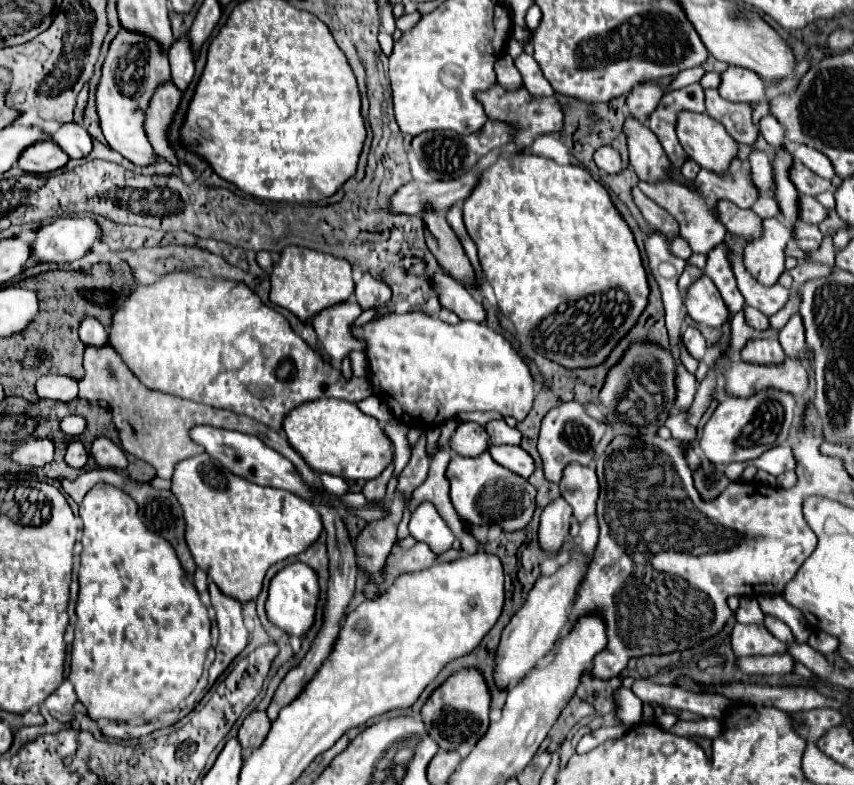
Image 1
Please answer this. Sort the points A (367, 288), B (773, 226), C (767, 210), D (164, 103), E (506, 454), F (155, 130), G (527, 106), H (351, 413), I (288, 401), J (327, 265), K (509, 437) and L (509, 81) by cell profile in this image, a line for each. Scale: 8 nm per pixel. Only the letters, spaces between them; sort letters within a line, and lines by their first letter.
A
B
C
D F
E
G
H
I
J
K
L

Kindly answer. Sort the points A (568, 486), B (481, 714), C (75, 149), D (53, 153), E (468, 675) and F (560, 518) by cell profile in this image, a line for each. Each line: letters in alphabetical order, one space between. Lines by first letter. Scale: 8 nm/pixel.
A
B E
C
D
F

